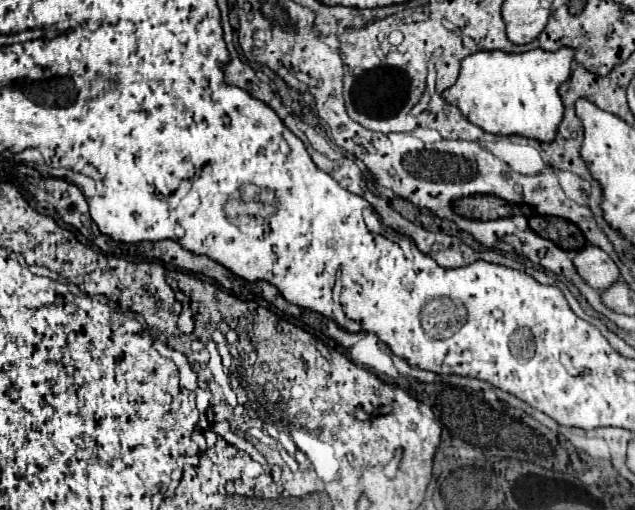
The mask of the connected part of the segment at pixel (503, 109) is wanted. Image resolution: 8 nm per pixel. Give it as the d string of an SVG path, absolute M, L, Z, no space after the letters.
M568 46L554 52L542 48L520 54L508 54L500 50L476 52L460 62L460 76L450 88L442 92L442 98L448 104L458 106L472 124L490 134L518 134L540 142L552 142L564 114L558 88L570 78L572 58L574 48Z

